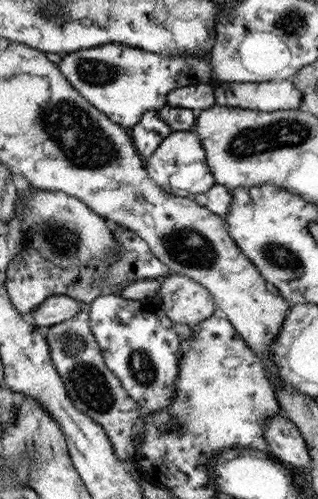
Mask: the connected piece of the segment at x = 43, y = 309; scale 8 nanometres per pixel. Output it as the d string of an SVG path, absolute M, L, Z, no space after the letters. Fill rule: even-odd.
M67 295L48 297L31 309L27 320L38 328L48 328L76 315L81 308L80 300Z

